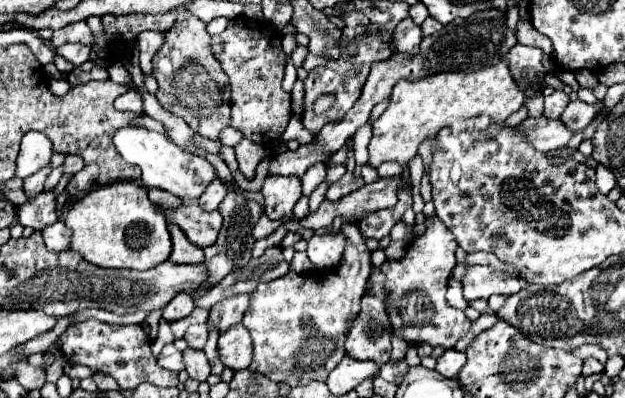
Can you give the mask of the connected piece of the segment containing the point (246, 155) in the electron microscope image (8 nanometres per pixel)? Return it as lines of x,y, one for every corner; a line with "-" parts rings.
241,141
234,146
234,151
239,171
245,175
247,181
253,181
255,167
259,165
259,161
271,155
271,147
265,147
253,141

